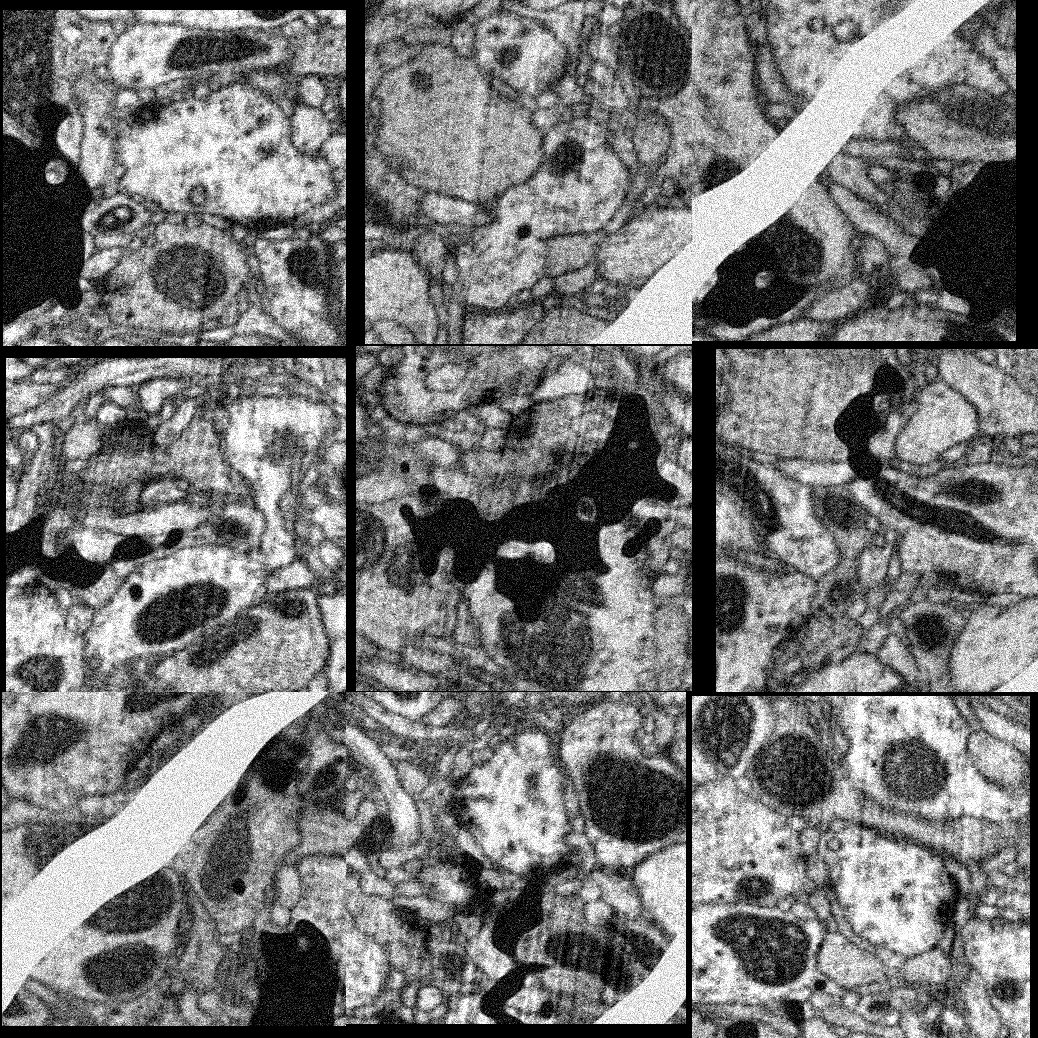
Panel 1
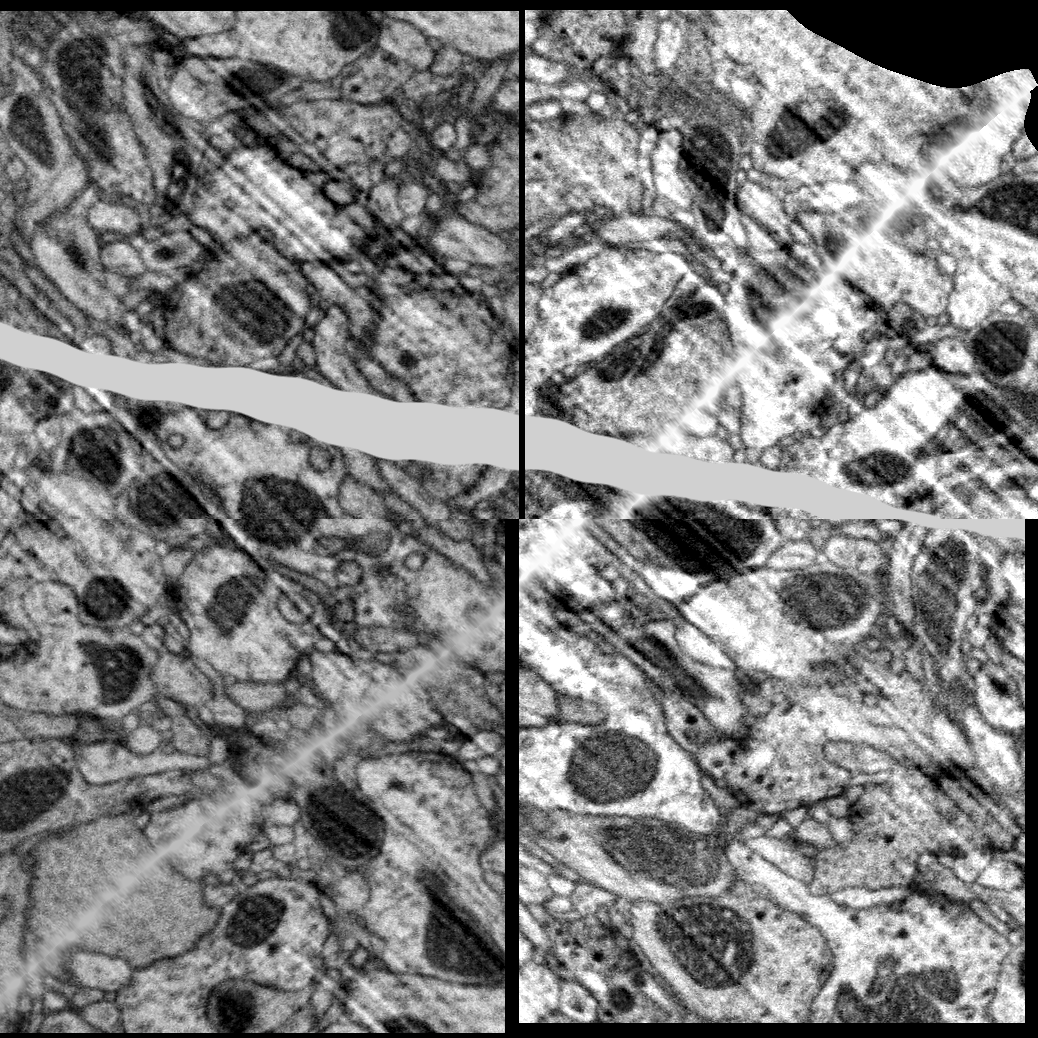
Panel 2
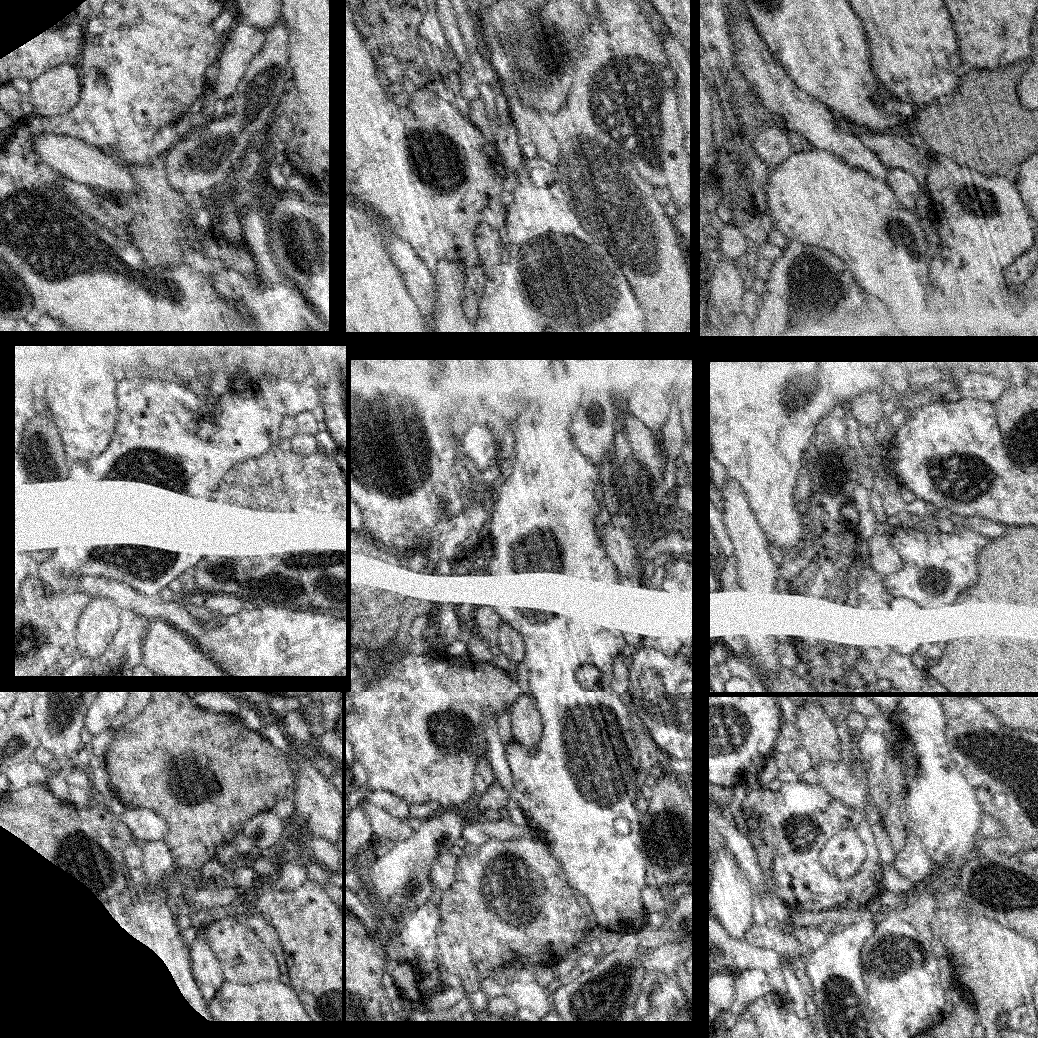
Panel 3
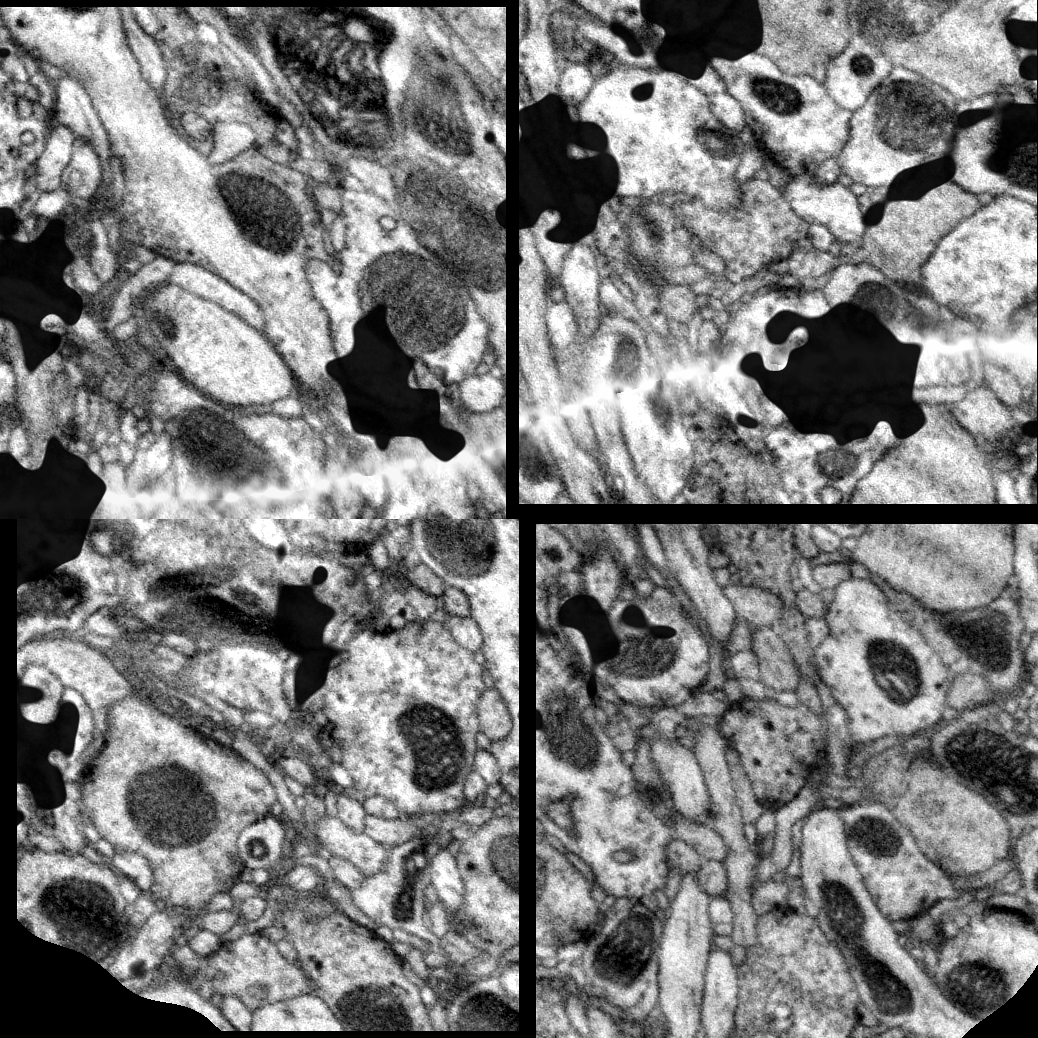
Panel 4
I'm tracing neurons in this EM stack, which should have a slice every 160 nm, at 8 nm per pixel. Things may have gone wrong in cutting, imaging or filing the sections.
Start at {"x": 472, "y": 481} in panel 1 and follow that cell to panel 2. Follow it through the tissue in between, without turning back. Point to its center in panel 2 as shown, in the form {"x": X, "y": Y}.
{"x": 781, "y": 851}

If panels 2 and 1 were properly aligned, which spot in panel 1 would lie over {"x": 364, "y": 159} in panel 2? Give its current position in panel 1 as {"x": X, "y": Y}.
{"x": 286, "y": 120}

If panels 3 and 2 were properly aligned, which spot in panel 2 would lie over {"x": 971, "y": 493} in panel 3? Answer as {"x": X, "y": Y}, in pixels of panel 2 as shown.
{"x": 235, "y": 920}

